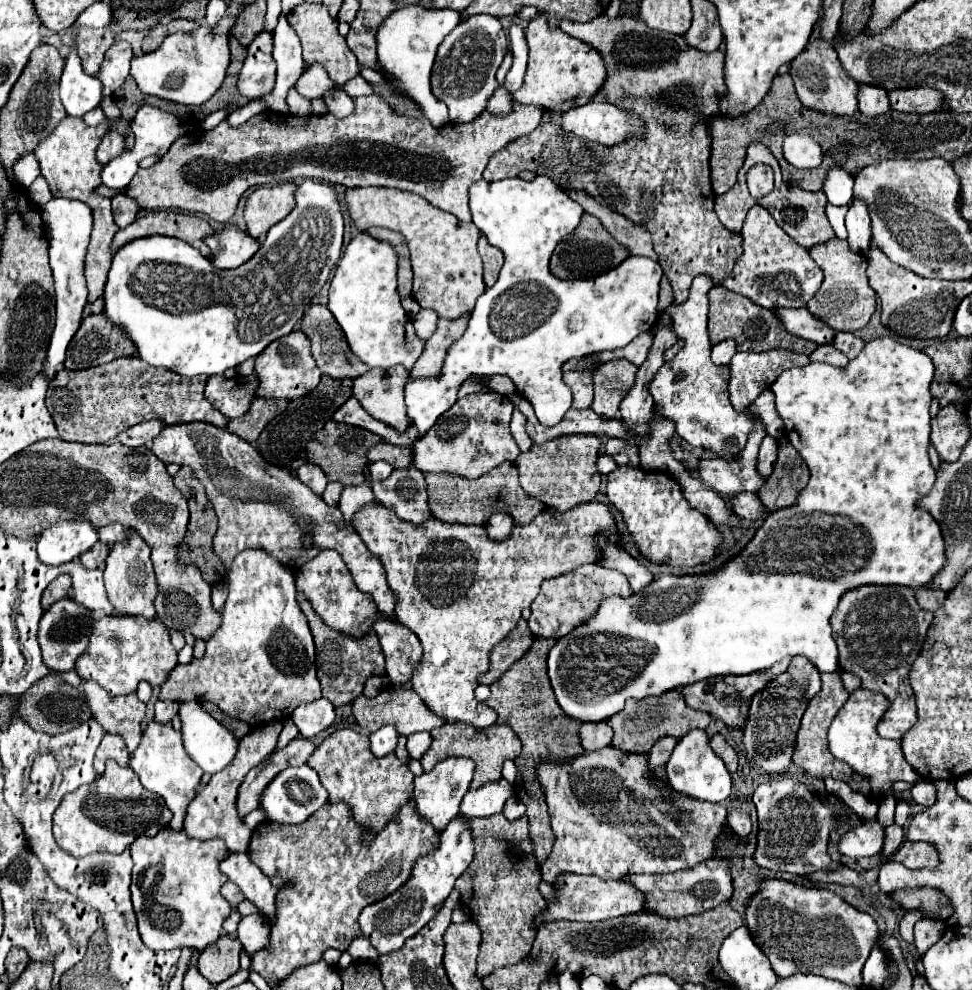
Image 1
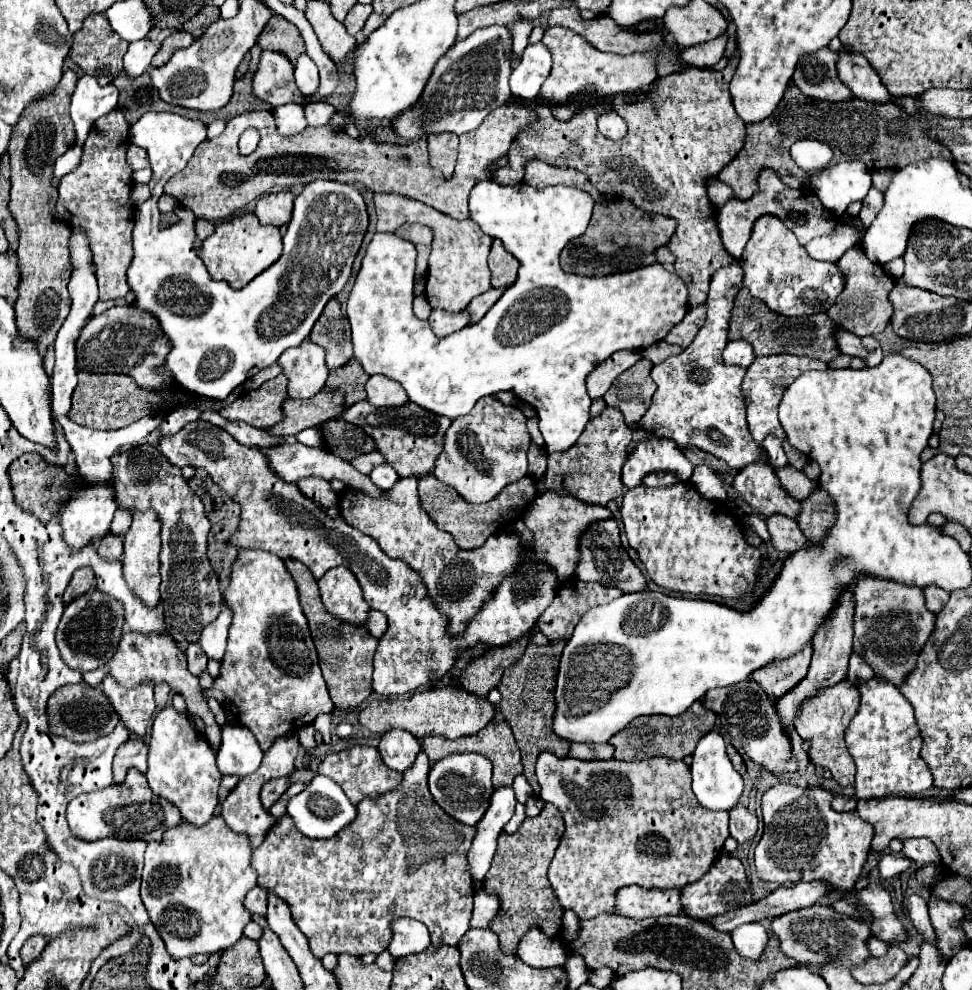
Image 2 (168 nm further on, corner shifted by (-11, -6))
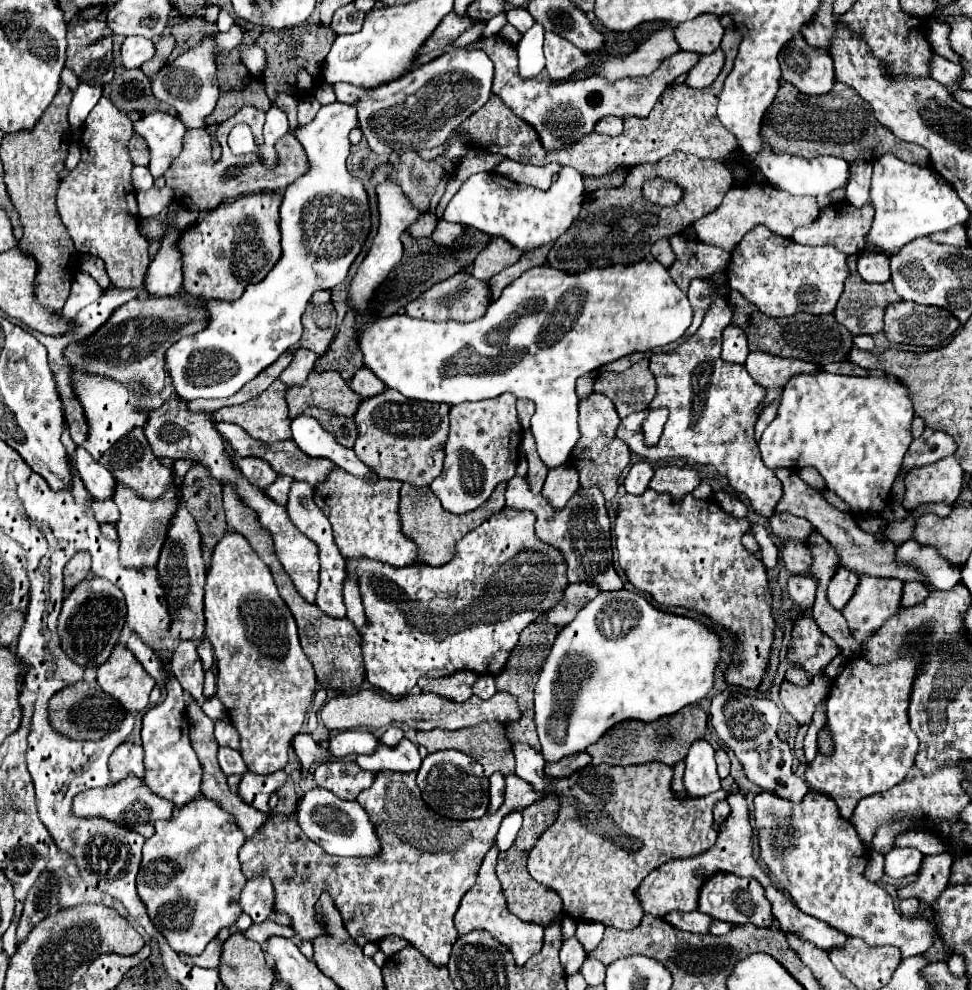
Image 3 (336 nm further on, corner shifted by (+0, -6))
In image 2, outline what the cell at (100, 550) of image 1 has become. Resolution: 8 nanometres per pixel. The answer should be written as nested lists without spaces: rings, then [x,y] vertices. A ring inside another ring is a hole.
[[[108,533],[102,539],[102,543],[98,545],[98,553],[102,557],[106,557],[106,559],[120,559],[120,555],[122,555],[122,539],[112,535],[112,533]]]

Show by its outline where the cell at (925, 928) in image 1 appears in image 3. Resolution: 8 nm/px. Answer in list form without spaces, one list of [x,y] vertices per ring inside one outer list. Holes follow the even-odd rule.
[[[901,899],[899,909],[905,917],[919,917],[919,901],[917,899]]]

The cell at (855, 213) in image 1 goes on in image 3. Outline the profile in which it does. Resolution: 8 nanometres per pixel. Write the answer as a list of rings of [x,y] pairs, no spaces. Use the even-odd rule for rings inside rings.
[[[861,159],[857,163],[851,163],[853,167],[853,183],[849,183],[845,197],[853,207],[863,207],[869,203],[869,185],[871,185],[871,163],[861,163]]]

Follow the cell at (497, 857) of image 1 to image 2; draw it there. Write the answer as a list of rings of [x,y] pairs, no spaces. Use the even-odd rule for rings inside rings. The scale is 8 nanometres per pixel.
[[[552,803],[546,805],[546,809],[532,819],[524,819],[520,829],[512,835],[502,833],[498,837],[498,849],[492,861],[492,867],[484,879],[484,887],[490,893],[496,893],[500,897],[500,911],[496,919],[492,921],[492,931],[500,937],[500,947],[506,955],[514,955],[520,937],[536,923],[540,929],[554,937],[560,933],[562,927],[562,913],[556,895],[554,895],[554,907],[552,907],[552,887],[548,887],[548,863],[552,861],[552,855],[558,847],[558,841],[564,833],[564,821],[560,811],[552,807]],[[542,915],[548,915],[542,919]]]

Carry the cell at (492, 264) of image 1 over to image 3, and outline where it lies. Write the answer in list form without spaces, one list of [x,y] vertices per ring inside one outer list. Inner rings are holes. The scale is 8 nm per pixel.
[[[493,237],[493,241],[475,257],[471,275],[483,281],[489,281],[493,275],[503,271],[505,267],[517,263],[521,259],[521,251],[515,251],[511,243],[505,243],[501,237]]]

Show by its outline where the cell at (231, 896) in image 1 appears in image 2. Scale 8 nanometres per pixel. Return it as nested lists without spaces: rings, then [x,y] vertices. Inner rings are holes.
[[[254,887],[246,899],[244,899],[244,907],[250,913],[258,913],[258,915],[266,915],[266,907],[268,907],[268,893],[262,887]]]

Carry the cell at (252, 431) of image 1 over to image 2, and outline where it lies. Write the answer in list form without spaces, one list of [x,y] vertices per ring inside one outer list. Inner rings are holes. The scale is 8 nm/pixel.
[[[324,387],[310,399],[286,399],[284,401],[284,419],[268,429],[270,435],[290,437],[300,433],[306,427],[316,427],[330,419],[340,419],[344,413],[344,393],[340,389]]]

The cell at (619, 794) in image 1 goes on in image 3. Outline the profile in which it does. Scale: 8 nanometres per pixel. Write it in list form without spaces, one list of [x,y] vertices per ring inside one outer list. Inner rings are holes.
[[[515,743],[513,745],[513,753],[515,753],[515,773],[523,779],[523,781],[527,781],[535,791],[539,791],[539,793],[553,793],[553,795],[557,795],[557,799],[559,799],[559,817],[557,817],[557,821],[541,835],[541,839],[535,843],[535,847],[531,849],[531,853],[529,853],[529,863],[527,863],[527,869],[529,869],[529,873],[531,873],[531,877],[537,881],[537,883],[543,883],[543,885],[547,885],[549,889],[553,889],[561,899],[563,899],[563,913],[567,913],[567,915],[571,915],[571,917],[575,917],[577,921],[599,921],[599,923],[603,923],[603,925],[611,925],[611,927],[615,927],[615,929],[633,929],[633,927],[637,927],[637,923],[641,921],[641,917],[643,917],[643,911],[641,911],[641,907],[637,905],[637,899],[635,899],[635,889],[639,887],[639,883],[643,881],[643,877],[647,877],[653,869],[657,869],[657,867],[661,867],[663,863],[667,863],[667,861],[671,861],[671,859],[685,859],[685,857],[695,857],[695,855],[701,855],[701,853],[705,853],[713,843],[715,843],[715,839],[717,839],[717,831],[715,831],[715,827],[713,827],[713,805],[717,803],[717,801],[723,801],[723,799],[727,799],[727,793],[721,789],[721,791],[717,791],[717,793],[713,793],[713,795],[707,795],[705,799],[689,799],[689,797],[677,797],[675,795],[675,791],[673,791],[673,787],[671,787],[671,783],[673,783],[673,769],[669,767],[669,765],[665,765],[665,763],[643,763],[643,765],[627,765],[627,767],[611,767],[611,765],[589,765],[589,767],[585,767],[585,769],[581,769],[581,771],[575,771],[573,775],[569,775],[569,777],[549,777],[547,773],[545,773],[545,759],[543,759],[543,755],[539,753],[539,751],[535,751],[533,747],[529,747],[529,745],[525,745],[525,743]]]

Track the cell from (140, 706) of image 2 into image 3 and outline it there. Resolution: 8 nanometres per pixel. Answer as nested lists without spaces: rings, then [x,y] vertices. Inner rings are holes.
[[[115,645],[109,659],[97,667],[97,683],[107,695],[117,699],[129,715],[147,709],[149,693],[155,687],[155,679],[147,675],[135,655],[119,645]]]

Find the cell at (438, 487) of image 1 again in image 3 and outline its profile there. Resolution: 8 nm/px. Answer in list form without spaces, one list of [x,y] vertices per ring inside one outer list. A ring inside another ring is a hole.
[[[403,483],[401,487],[401,525],[405,535],[409,535],[409,539],[413,539],[421,551],[421,561],[431,565],[431,567],[439,567],[445,565],[453,559],[453,551],[457,547],[457,543],[467,535],[467,531],[473,531],[475,527],[479,527],[483,521],[487,521],[491,515],[499,513],[505,507],[505,483],[501,483],[501,487],[497,487],[497,491],[493,491],[493,495],[475,511],[471,513],[463,513],[463,515],[455,515],[443,509],[443,505],[439,503],[437,495],[429,489],[429,485],[425,487],[415,487],[411,483]]]

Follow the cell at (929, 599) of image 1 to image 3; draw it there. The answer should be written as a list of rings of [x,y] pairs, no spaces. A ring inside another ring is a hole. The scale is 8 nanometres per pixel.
[[[911,581],[911,583],[905,583],[903,587],[903,599],[901,599],[901,605],[907,609],[907,607],[915,607],[919,605],[921,601],[925,601],[929,597],[929,587],[925,587],[925,583],[917,583],[917,581]]]

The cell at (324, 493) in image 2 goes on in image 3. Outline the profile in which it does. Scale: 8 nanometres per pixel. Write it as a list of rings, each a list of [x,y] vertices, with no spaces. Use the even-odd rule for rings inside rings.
[[[279,475],[279,479],[273,483],[273,487],[267,487],[265,493],[267,493],[271,499],[275,499],[279,505],[285,505],[291,485],[293,485],[293,479],[289,479],[287,475]]]

